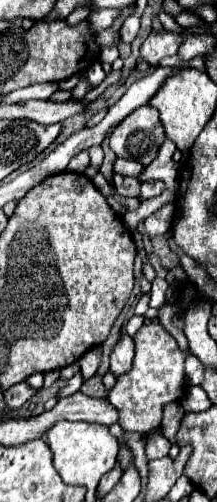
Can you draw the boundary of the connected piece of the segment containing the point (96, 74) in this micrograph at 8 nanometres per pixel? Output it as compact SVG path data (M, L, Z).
M101 62L91 64L91 68L87 70L87 78L89 78L89 84L93 84L93 86L97 86L97 84L103 82L105 72L103 72L103 68L101 68Z

